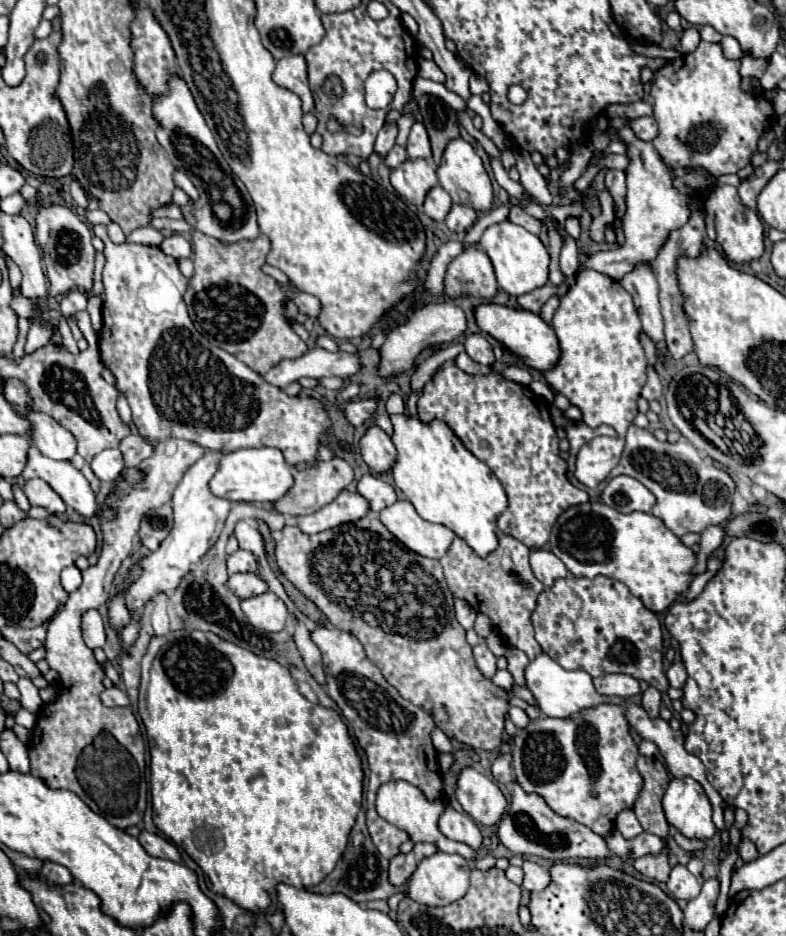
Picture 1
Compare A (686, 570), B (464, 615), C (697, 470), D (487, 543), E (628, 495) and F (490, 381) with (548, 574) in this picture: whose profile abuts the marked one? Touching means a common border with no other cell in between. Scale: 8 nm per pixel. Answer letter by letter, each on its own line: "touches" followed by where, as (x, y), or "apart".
A: touches (558, 558)
B: apart
C: apart
D: apart
E: apart
F: touches (538, 547)

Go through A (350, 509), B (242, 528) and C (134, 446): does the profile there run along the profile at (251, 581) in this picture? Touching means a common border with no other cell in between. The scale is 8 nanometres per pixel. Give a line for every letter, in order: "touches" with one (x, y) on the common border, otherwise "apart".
A: apart
B: touches (263, 579)
C: apart

